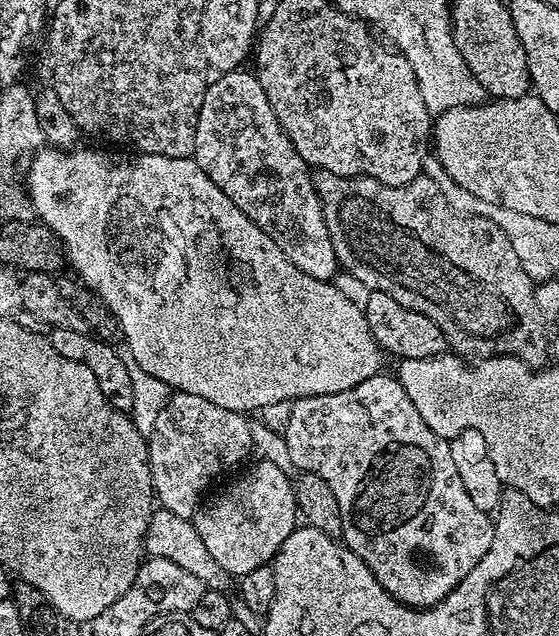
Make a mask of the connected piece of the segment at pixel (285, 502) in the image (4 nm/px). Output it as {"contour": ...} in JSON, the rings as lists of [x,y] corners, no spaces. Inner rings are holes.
{"contour":[[[262,461],[259,465],[252,466],[247,473],[240,474],[239,477],[227,487],[227,489],[220,490],[215,497],[207,496],[202,504],[198,506],[196,512],[194,512],[192,522],[196,531],[200,535],[200,539],[204,543],[204,547],[207,548],[208,555],[212,555],[212,559],[214,559],[216,563],[220,563],[223,574],[230,575],[230,573],[234,573],[233,575],[241,575],[263,568],[267,563],[273,562],[274,554],[281,548],[284,539],[286,539],[290,532],[296,528],[296,512],[291,478],[286,478],[286,473],[280,466],[273,465],[270,461]]]}

